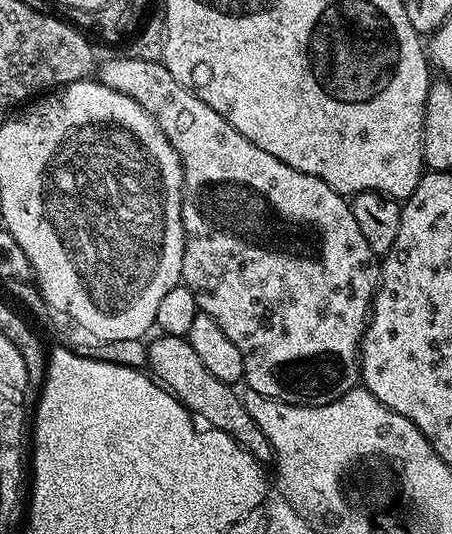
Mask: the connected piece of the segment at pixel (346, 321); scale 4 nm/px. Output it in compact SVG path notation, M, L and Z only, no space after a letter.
M120 54L117 60L108 60L99 65L98 79L101 84L110 86L138 102L154 122L166 134L170 146L178 154L178 158L184 167L184 197L182 198L182 226L184 227L184 253L182 254L181 281L194 294L201 312L210 314L218 326L238 346L242 353L244 363L244 380L247 387L254 389L258 394L266 398L281 400L287 404L328 404L337 400L342 394L357 387L361 383L360 378L360 339L364 336L364 327L368 325L372 298L376 294L377 287L382 279L382 268L378 263L375 252L370 250L370 242L362 238L362 230L358 230L358 222L354 222L352 205L339 192L335 192L322 178L314 178L310 174L302 174L302 170L294 170L294 166L286 166L286 162L278 162L274 154L266 154L250 142L218 110L210 110L202 98L198 98L182 82L170 74L170 70L161 61L141 62L139 58L130 58L126 54Z

